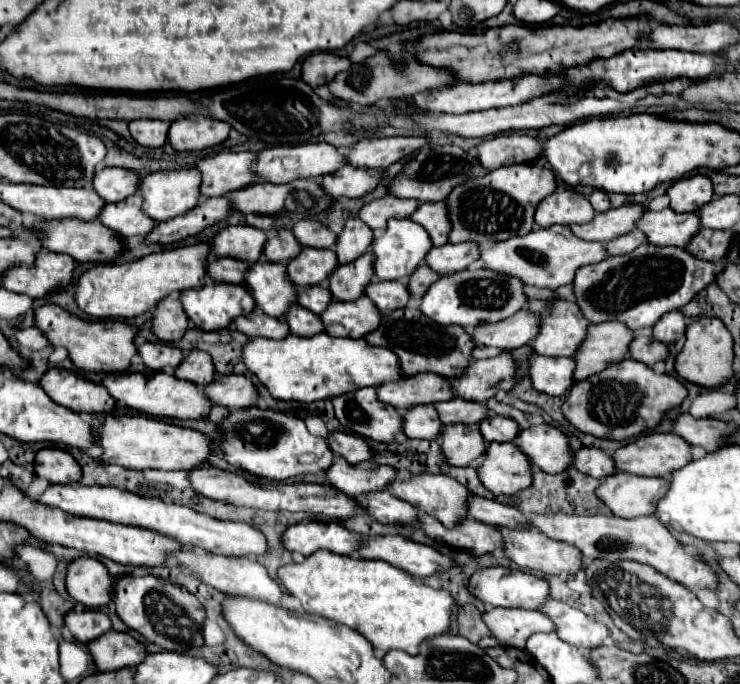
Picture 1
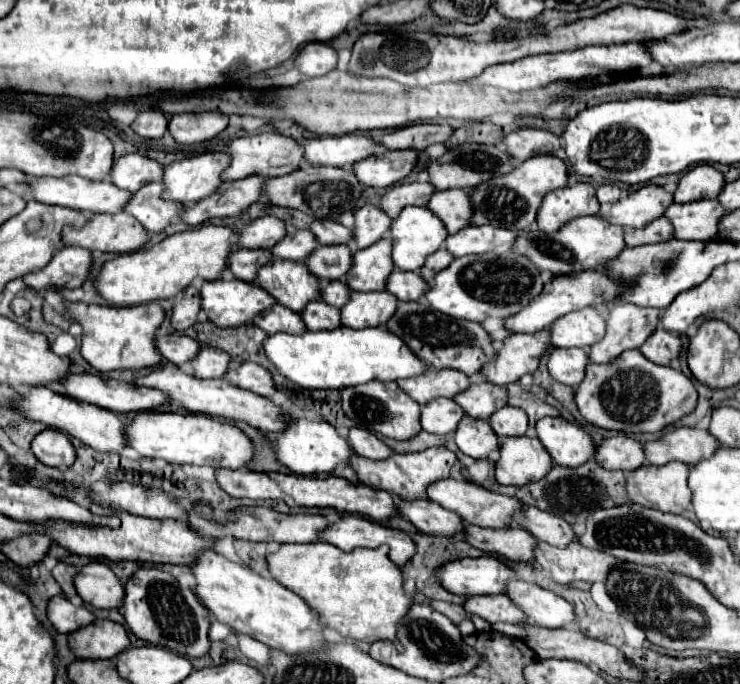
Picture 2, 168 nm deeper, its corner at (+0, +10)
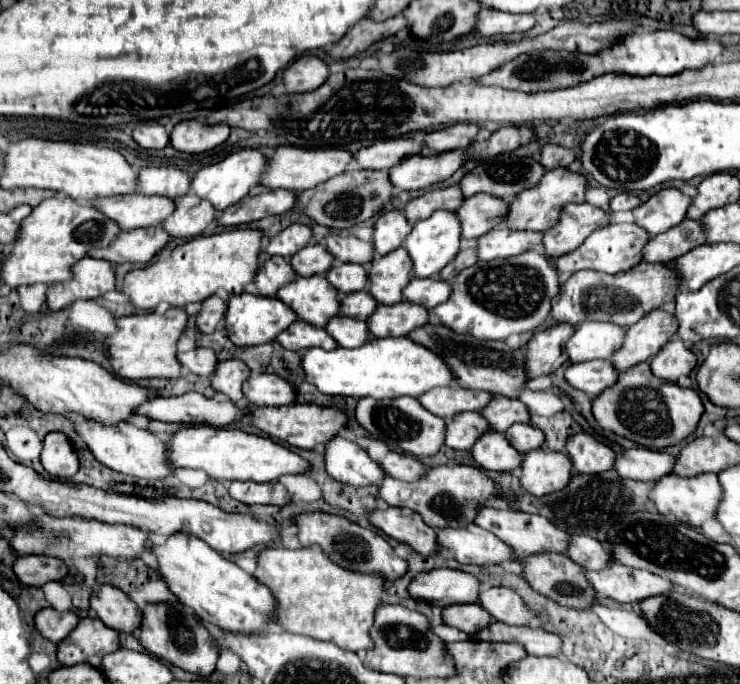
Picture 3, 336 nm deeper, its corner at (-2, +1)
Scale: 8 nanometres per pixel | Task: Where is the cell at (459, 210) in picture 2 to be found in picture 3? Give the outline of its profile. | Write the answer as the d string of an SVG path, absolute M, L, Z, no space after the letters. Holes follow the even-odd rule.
M478 193L466 199L456 215L462 221L462 237L478 239L504 223L508 217L508 203L494 195Z

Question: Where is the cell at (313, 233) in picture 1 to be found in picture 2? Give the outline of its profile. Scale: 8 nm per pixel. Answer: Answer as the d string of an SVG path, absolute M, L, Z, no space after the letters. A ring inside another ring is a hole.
M314 220L310 224L312 234L320 244L348 244L350 242L350 230L334 220Z

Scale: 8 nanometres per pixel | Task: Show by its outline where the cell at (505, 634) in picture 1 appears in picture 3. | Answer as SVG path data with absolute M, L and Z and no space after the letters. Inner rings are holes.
M478 603L450 605L450 607L442 609L442 619L444 619L444 625L456 627L468 635L478 633L480 629L488 627L494 621L492 615L484 613L484 609L480 609Z

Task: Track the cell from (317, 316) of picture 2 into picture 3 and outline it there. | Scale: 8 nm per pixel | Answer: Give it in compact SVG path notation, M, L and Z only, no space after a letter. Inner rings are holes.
M344 315L334 317L326 325L326 331L338 341L340 347L360 347L372 339L372 333L368 333L366 321L358 321Z

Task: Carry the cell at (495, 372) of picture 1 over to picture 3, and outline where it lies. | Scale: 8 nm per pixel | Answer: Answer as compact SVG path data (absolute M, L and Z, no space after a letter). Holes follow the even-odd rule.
M558 323L550 329L534 333L530 343L526 345L526 367L530 379L538 375L550 375L568 361L564 343L568 341L568 337L572 337L574 329L574 325Z

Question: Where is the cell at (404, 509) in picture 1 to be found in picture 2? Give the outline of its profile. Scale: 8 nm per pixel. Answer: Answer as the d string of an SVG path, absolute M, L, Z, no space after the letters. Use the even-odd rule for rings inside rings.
M396 496L396 510L402 518L410 520L418 530L434 536L460 536L462 534L462 518L444 510L440 504L432 500L406 500Z

